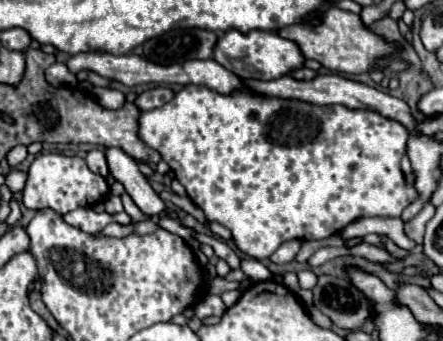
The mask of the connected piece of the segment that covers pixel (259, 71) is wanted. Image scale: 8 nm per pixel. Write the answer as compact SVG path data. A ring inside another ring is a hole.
M237 29L227 31L223 37L219 37L213 59L239 77L259 77L259 79L277 79L281 75L291 73L295 67L303 65L303 55L293 41L287 41L277 33L259 29L249 33L241 33Z

